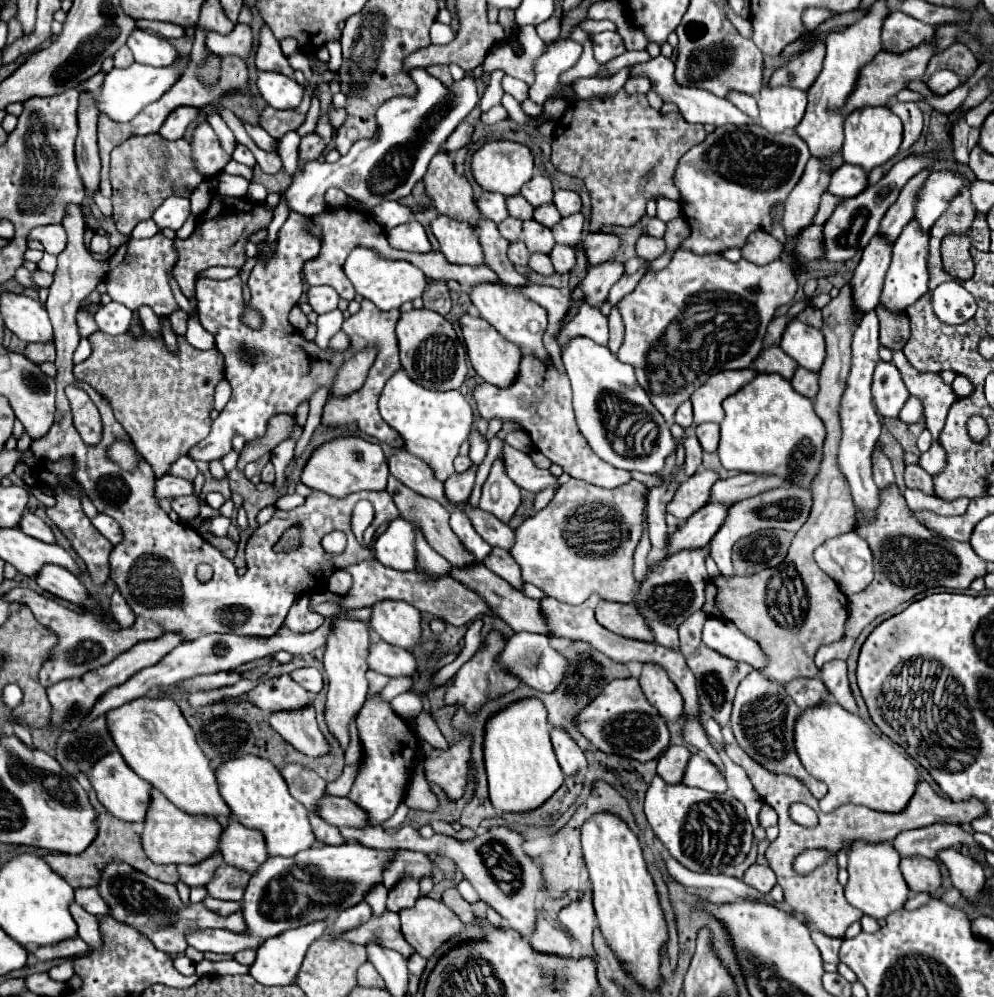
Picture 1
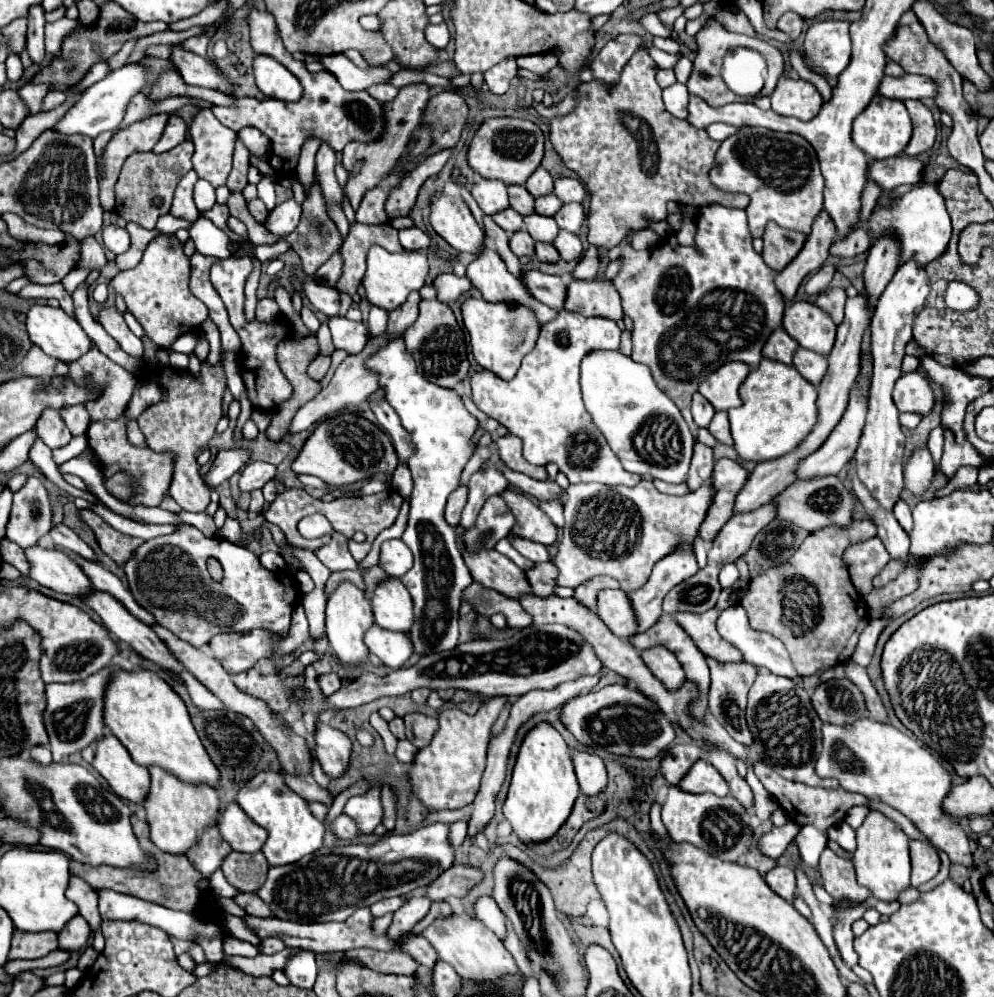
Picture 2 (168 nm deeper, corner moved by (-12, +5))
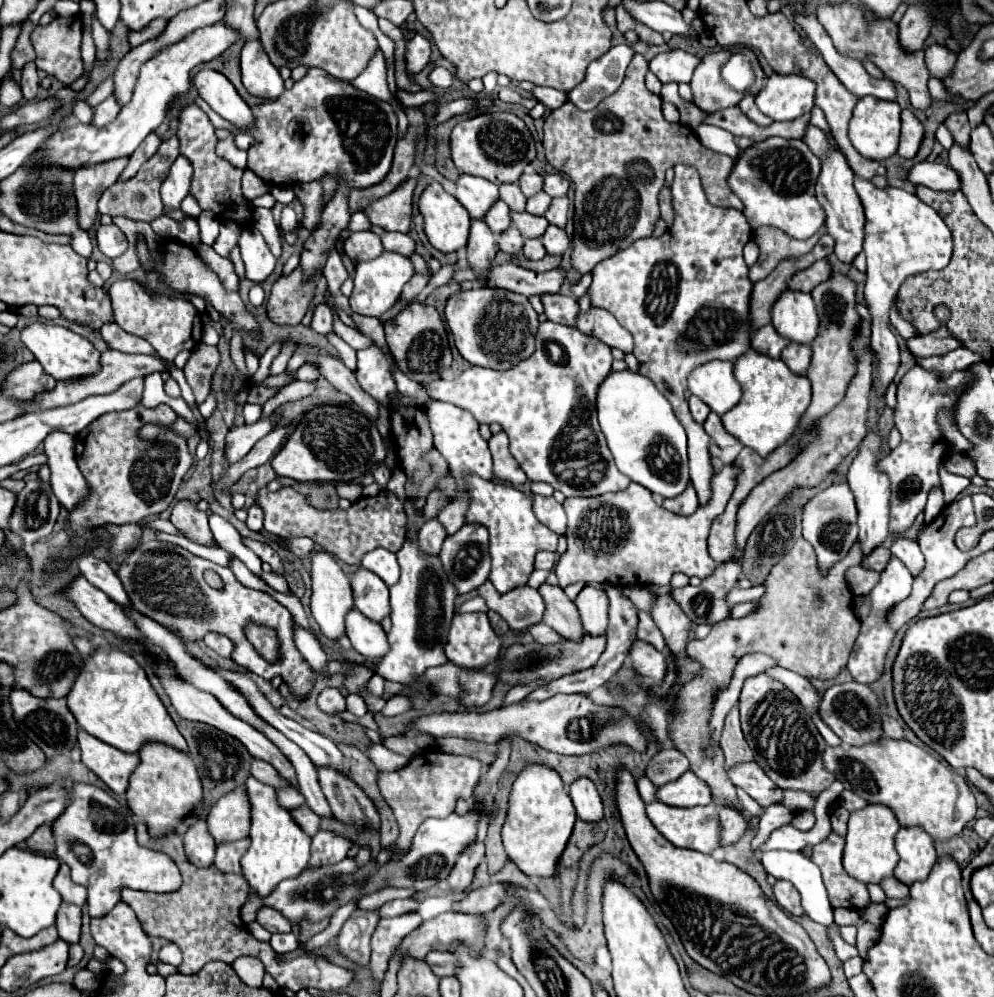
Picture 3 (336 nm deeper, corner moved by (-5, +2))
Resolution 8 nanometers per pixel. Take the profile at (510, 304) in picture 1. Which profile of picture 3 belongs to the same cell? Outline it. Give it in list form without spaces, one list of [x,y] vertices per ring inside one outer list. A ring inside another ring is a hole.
[[[472,220],[470,238],[468,238],[468,264],[476,274],[476,282],[484,288],[490,286],[488,272],[496,256],[496,236],[490,232],[484,220]]]

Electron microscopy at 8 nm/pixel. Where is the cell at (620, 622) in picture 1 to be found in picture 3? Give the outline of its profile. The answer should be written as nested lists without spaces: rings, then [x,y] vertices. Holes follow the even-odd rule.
[[[584,586],[578,598],[578,612],[588,634],[604,636],[608,630],[608,596],[604,590]]]

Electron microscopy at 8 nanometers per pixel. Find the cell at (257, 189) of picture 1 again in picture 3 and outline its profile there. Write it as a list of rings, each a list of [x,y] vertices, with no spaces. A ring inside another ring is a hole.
[[[254,208],[252,226],[262,232],[262,236],[266,238],[266,242],[268,242],[272,254],[278,258],[280,252],[282,252],[282,248],[280,248],[282,238],[280,238],[280,234],[278,234],[278,228],[276,228],[276,222],[274,222],[274,218],[272,218],[272,212],[270,212],[268,208]]]

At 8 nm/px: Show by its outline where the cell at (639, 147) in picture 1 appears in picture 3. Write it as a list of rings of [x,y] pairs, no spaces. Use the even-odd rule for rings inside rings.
[[[636,54],[622,86],[594,110],[582,112],[568,100],[544,118],[542,144],[546,160],[558,172],[570,176],[576,188],[572,268],[582,274],[618,250],[628,248],[634,240],[652,234],[660,218],[658,194],[668,168],[678,164],[696,168],[710,204],[742,210],[740,198],[734,196],[726,184],[734,160],[704,148],[688,126],[666,122],[660,112],[660,96],[644,86],[646,72],[646,58]]]

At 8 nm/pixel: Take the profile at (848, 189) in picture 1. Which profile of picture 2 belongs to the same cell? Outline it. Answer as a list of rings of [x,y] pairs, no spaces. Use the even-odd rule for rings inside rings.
[[[891,157],[873,161],[869,167],[869,181],[875,181],[883,189],[895,189],[899,185],[917,185],[923,181],[925,163],[917,157]]]

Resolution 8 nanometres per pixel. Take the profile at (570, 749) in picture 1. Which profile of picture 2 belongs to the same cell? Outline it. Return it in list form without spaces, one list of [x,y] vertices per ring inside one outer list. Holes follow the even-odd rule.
[[[573,753],[573,765],[575,765],[575,775],[581,787],[581,793],[587,797],[597,797],[599,793],[605,791],[607,787],[607,771],[595,753]]]

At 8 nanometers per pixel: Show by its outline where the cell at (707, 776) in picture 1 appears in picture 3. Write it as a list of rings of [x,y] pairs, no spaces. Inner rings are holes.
[[[690,770],[684,772],[678,780],[658,788],[656,798],[660,802],[666,802],[670,806],[680,806],[680,808],[714,802],[710,798],[710,788],[706,788],[706,782],[698,780],[698,776],[694,776],[694,772],[690,772]]]

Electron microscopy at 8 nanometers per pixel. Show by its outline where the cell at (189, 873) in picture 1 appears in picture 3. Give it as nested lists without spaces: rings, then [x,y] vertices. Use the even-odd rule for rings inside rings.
[[[206,822],[190,826],[182,838],[184,838],[186,856],[192,864],[198,864],[198,868],[208,868],[214,862],[216,844],[206,828]]]

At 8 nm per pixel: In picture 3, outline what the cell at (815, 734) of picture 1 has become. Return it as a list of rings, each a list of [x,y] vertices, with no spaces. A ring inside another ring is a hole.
[[[882,738],[878,744],[862,744],[862,746],[826,746],[822,764],[828,772],[836,776],[844,784],[846,790],[852,790],[854,794],[862,796],[870,804],[884,804],[890,810],[894,810],[898,822],[902,828],[914,828],[920,826],[924,832],[928,832],[934,840],[950,840],[962,832],[962,828],[976,816],[976,800],[966,784],[966,780],[956,774],[950,766],[941,762],[935,754],[925,750],[921,746],[914,746],[908,740],[892,740]]]

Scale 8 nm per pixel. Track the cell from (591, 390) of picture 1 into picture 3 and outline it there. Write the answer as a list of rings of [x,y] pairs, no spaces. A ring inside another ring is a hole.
[[[612,370],[598,386],[596,410],[600,430],[606,436],[606,444],[614,456],[616,468],[622,474],[664,498],[684,492],[690,480],[686,432],[674,416],[670,402],[654,386],[654,382],[650,382],[650,378],[630,370]]]

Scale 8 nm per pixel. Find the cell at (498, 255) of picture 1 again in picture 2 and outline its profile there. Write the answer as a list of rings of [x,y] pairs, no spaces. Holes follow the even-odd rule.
[[[525,271],[523,281],[531,289],[533,297],[537,297],[537,301],[549,305],[555,311],[563,309],[563,303],[565,303],[565,297],[567,297],[567,287],[569,287],[571,279],[547,275],[547,273],[541,273],[541,271]]]

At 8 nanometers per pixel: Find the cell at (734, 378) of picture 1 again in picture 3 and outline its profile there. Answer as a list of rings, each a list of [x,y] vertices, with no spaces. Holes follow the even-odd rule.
[[[710,360],[688,376],[688,388],[716,414],[726,414],[740,400],[740,386],[734,380],[734,364]]]

